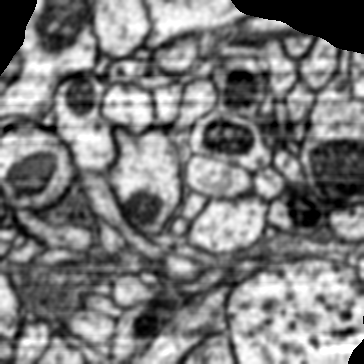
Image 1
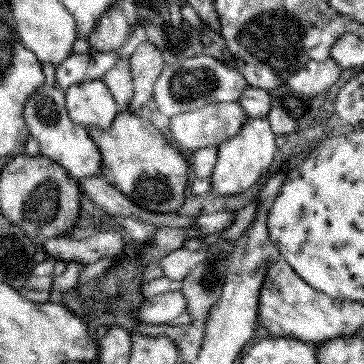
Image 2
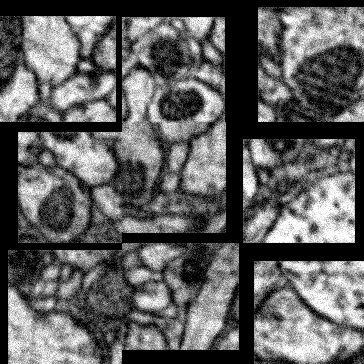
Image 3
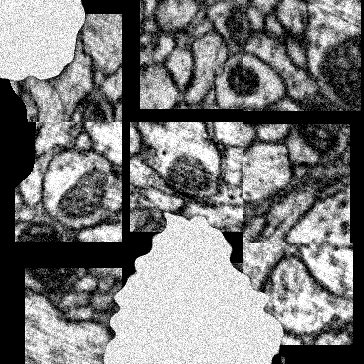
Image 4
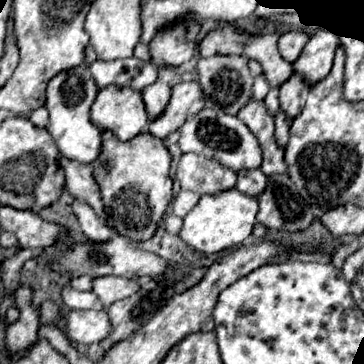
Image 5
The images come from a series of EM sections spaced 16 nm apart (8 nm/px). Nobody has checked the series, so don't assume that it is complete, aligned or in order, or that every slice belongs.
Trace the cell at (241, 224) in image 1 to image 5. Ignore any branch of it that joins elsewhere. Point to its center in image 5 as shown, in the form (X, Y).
(220, 221)

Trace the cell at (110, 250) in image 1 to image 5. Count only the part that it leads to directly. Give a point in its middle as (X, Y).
(95, 230)

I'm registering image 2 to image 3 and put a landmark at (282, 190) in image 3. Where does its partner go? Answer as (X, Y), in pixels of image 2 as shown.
(295, 152)

